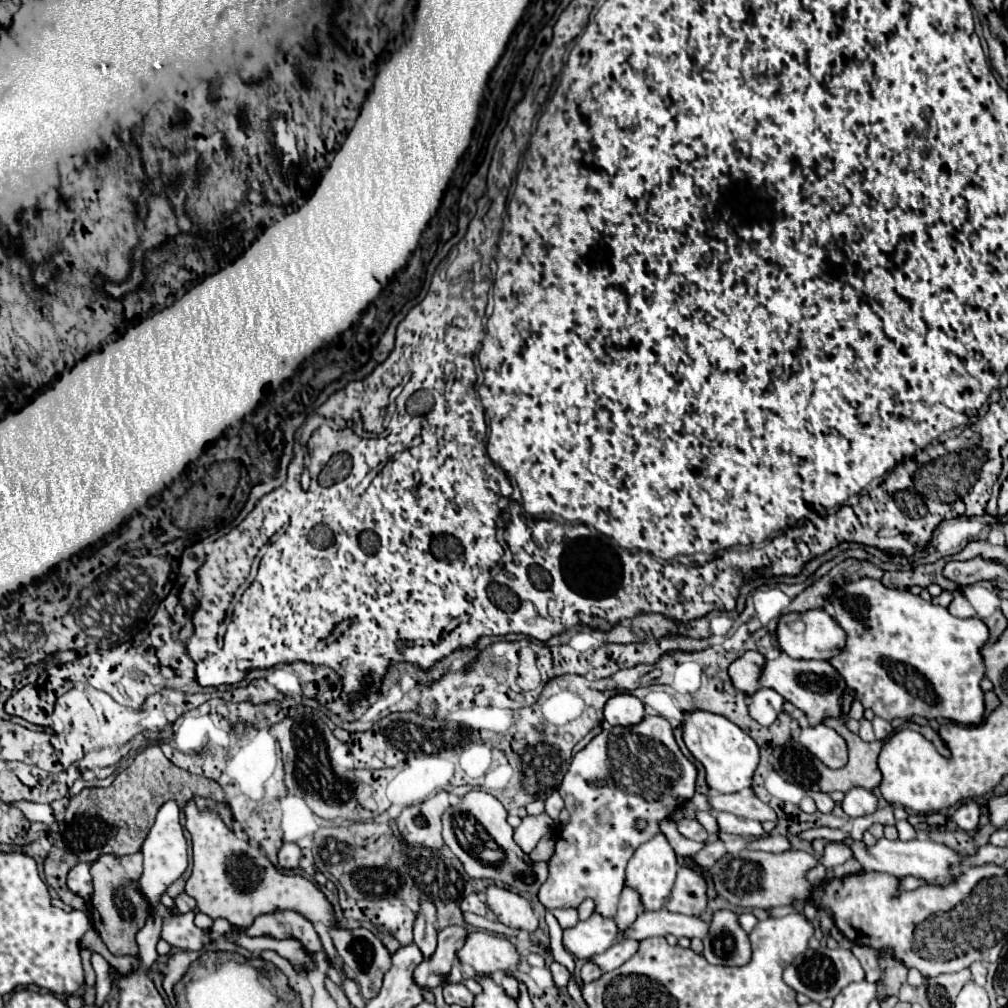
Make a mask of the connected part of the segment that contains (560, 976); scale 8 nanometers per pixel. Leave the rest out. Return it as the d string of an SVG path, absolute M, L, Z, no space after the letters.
M551 963L551 973L557 987L567 987L567 983L571 981L571 971L559 963Z

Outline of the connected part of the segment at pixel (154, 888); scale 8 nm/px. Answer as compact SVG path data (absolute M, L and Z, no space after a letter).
M167 801L159 813L157 813L157 821L151 827L149 837L143 843L143 859L145 859L145 871L139 879L141 883L141 893L145 895L145 899L151 903L151 907L155 907L159 903L159 895L165 893L165 889L183 875L183 871L187 869L187 843L179 825L179 807L175 801Z

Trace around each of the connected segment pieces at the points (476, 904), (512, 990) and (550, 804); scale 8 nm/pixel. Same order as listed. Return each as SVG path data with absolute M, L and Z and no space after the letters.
M473 893L473 895L467 895L461 901L461 911L471 911L471 913L477 913L477 915L487 915L487 905L483 903L483 899L477 893Z
M503 975L501 977L501 987L503 987L503 991L507 993L507 997L511 997L511 999L519 999L519 983L513 979L513 977L509 977L509 975Z
M555 791L555 793L545 801L545 813L551 815L551 817L557 821L561 809L563 809L563 799L561 799L561 795Z

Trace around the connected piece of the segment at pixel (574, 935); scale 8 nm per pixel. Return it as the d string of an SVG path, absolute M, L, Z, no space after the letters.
M593 913L587 921L579 921L575 927L563 931L565 949L577 959L591 959L603 953L621 939L613 919L603 919Z

